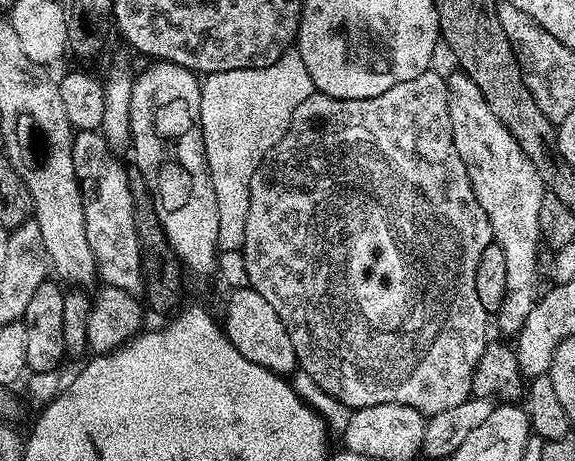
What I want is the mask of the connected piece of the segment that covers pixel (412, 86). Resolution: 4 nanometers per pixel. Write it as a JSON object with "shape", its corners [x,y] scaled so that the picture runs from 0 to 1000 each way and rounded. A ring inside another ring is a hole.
{"shape":[[[757,152],[727,161],[727,169],[713,169],[713,178],[692,178],[692,187],[678,187],[678,195],[671,195],[671,204],[657,204],[654,213],[590,217],[555,204],[532,213],[532,221],[525,221],[525,230],[518,230],[518,239],[511,239],[511,256],[504,265],[497,291],[466,328],[464,343],[452,354],[449,369],[442,369],[442,386],[435,386],[435,464],[428,464],[428,516],[421,540],[431,588],[430,614],[483,662],[494,690],[494,705],[501,709],[504,742],[511,742],[517,792],[539,820],[546,820],[546,829],[553,829],[553,837],[560,837],[560,846],[567,846],[567,855],[588,863],[588,872],[595,872],[614,889],[637,881],[664,881],[666,876],[704,876],[720,889],[736,894],[739,905],[748,905],[755,898],[769,898],[769,889],[790,889],[790,881],[803,881],[803,872],[810,872],[821,859],[821,822],[826,816],[828,796],[852,744],[852,731],[849,731],[852,681],[845,672],[845,664],[838,664],[837,649],[831,646],[831,629],[824,620],[824,594],[831,594],[831,560],[838,560],[838,542],[845,542],[845,534],[852,527],[857,527],[856,492],[845,473],[845,456],[838,456],[838,447],[824,421],[824,403],[817,395],[814,362],[807,358],[790,317],[790,291],[783,273],[783,239],[779,236],[779,178],[770,163],[763,165]]]}

